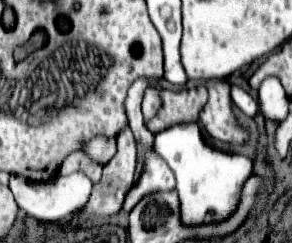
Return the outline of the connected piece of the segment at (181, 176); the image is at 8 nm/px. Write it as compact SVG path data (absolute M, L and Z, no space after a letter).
M198 122L176 124L156 134L154 150L166 160L176 176L176 190L180 196L182 218L190 224L216 222L232 214L236 208L240 188L252 174L252 160L242 154L230 154L212 148L204 142Z

